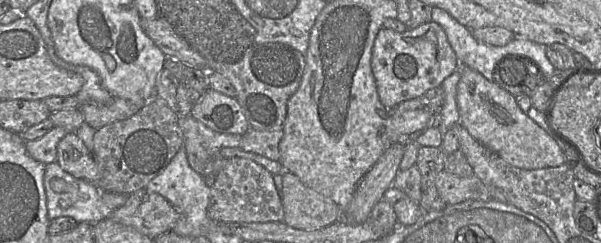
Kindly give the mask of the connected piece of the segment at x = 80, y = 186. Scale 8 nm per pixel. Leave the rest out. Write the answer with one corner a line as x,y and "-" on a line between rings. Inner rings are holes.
57,162
45,165
44,190
47,212
50,220
61,216
73,218
77,223
94,224
109,218
114,211
101,199
101,190
95,184
78,179
64,171
-
61,178
69,184
69,192
56,193
51,188
51,180

